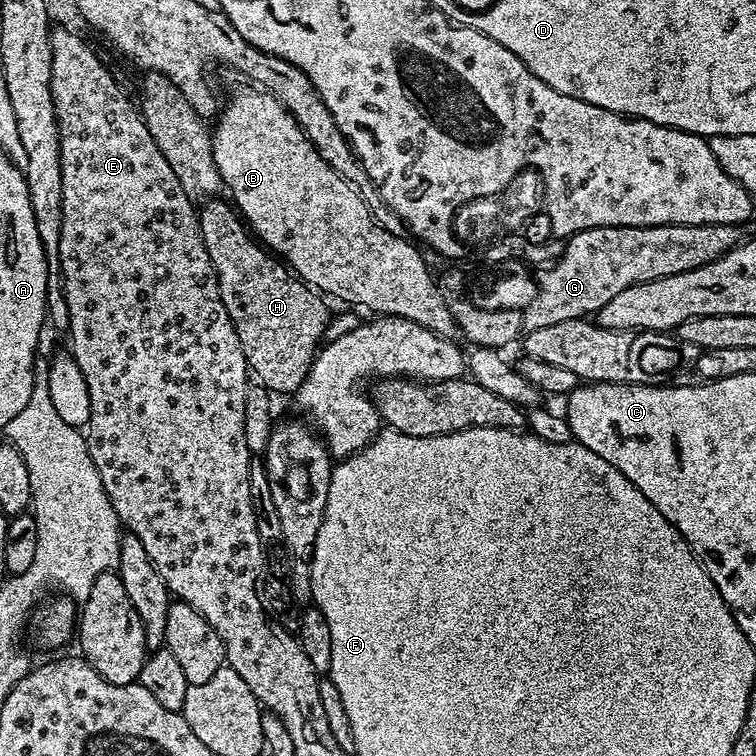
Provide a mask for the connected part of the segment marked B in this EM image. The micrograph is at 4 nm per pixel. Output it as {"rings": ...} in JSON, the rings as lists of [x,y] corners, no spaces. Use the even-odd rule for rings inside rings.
{"rings":[[[252,86],[247,87],[248,88],[242,89],[241,92],[234,93],[233,96],[229,98],[228,105],[226,105],[225,108],[223,105],[222,111],[215,121],[215,123],[217,122],[216,128],[214,124],[214,131],[212,132],[212,153],[214,154],[216,169],[218,170],[226,192],[228,188],[229,194],[227,193],[227,195],[230,197],[231,203],[234,205],[237,213],[242,217],[245,225],[255,233],[260,243],[275,253],[295,275],[299,276],[305,284],[315,288],[317,292],[323,294],[325,297],[331,298],[333,301],[335,301],[334,299],[345,300],[345,302],[348,303],[345,305],[348,306],[361,304],[362,307],[369,308],[369,310],[372,311],[369,313],[372,314],[410,318],[410,322],[418,322],[418,326],[426,326],[426,330],[430,330],[442,338],[456,340],[458,336],[456,319],[453,318],[452,312],[444,300],[444,289],[440,287],[437,277],[435,275],[432,277],[432,272],[428,269],[427,262],[420,257],[421,249],[417,247],[411,239],[390,234],[390,230],[383,228],[383,226],[373,218],[370,210],[366,206],[366,202],[362,202],[362,198],[354,190],[354,186],[346,183],[338,174],[338,170],[330,167],[326,162],[326,158],[322,158],[322,154],[318,154],[315,146],[305,138],[302,126],[298,126],[296,119],[294,119],[269,92],[257,90]]]}

